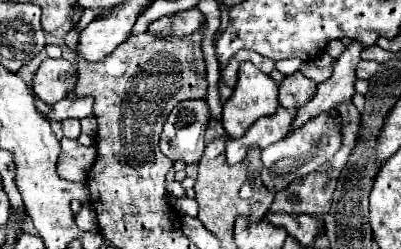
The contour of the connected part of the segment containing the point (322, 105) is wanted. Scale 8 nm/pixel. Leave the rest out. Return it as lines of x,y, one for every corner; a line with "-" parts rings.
351,42
347,46
347,52
335,60
333,74
317,86
315,98
305,108
299,110
299,116
295,118
291,130
305,124
317,112
325,112
337,104
349,104
353,100
355,80
357,80
355,68
357,68
357,62
361,60
361,50
363,50
361,44
357,42

